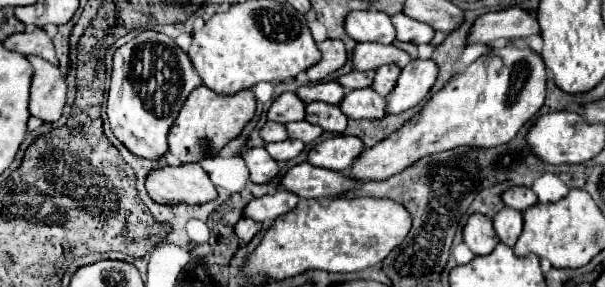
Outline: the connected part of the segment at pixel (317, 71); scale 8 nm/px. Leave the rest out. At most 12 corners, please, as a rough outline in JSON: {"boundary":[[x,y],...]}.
{"boundary":[[323,40],[319,64],[305,72],[311,82],[323,80],[347,60],[341,40]]}

